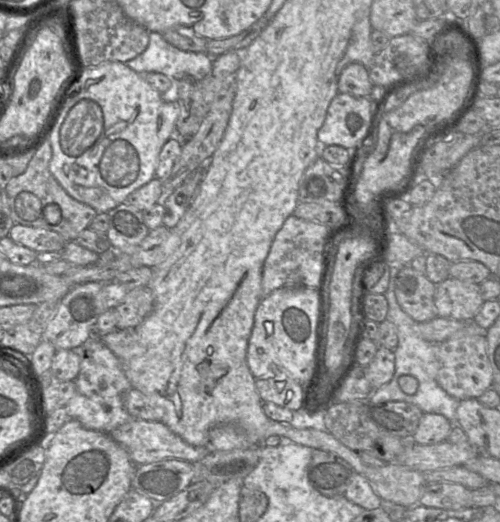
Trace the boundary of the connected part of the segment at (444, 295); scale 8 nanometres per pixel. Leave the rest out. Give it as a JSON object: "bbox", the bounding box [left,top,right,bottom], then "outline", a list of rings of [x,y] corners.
{"bbox":[436,277,484,322],"outline":[[[452,277],[436,284],[437,317],[472,322],[484,302],[479,284]]]}

